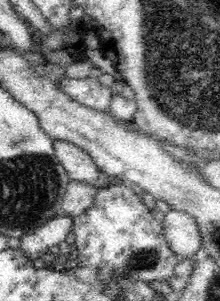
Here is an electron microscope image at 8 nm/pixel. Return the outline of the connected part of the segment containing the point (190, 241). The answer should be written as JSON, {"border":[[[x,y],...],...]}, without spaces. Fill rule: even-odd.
{"border":[[[172,208],[162,222],[168,246],[179,259],[187,259],[202,247],[201,234],[196,219],[186,209]]]}

